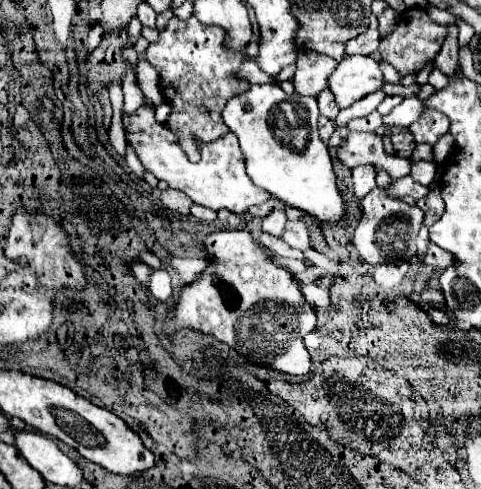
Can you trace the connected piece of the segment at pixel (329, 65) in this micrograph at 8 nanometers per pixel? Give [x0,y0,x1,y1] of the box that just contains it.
[293,50,337,96]

